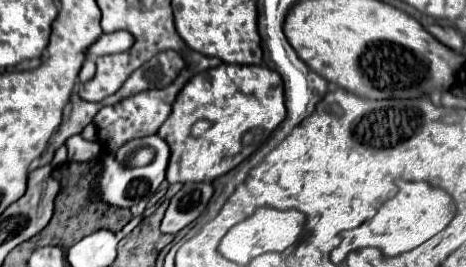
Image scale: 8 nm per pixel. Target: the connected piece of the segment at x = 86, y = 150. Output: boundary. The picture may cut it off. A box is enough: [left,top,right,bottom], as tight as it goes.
[66,136,100,160]

